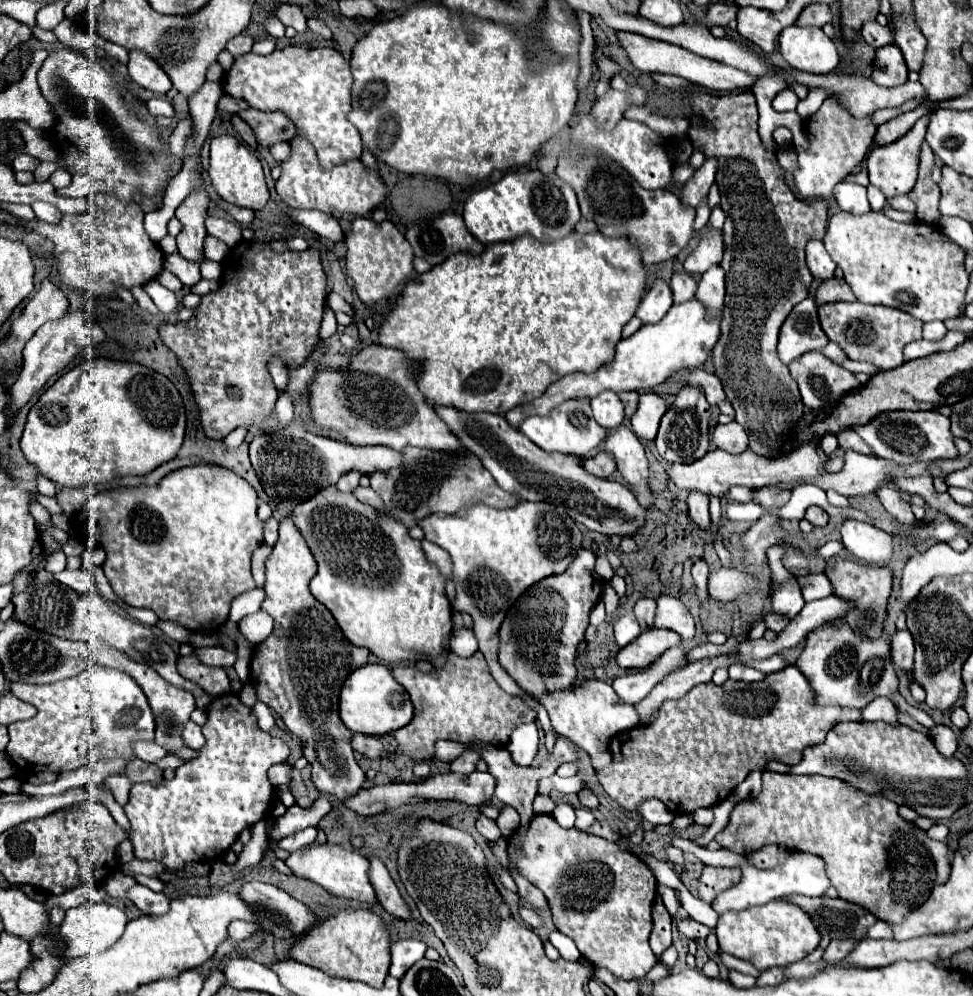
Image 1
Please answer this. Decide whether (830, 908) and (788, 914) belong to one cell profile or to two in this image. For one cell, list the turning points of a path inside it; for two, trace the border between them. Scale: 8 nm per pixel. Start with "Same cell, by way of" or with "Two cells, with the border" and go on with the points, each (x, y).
Two cells, with the border (784, 899), (800, 907), (802, 911), (807, 912), (808, 917), (816, 926), (821, 937)

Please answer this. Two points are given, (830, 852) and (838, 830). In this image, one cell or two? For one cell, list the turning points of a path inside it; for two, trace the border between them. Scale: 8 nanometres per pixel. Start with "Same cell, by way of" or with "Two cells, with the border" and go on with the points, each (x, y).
Same cell, by way of (834, 841)

